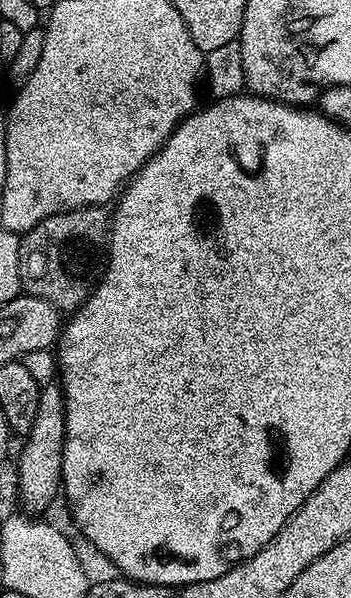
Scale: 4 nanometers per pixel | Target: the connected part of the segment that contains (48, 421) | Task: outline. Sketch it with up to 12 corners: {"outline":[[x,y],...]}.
{"outline":[[62,386],[40,390],[19,451],[24,512],[60,494],[66,432]]}

